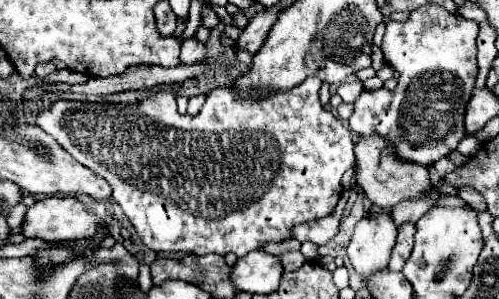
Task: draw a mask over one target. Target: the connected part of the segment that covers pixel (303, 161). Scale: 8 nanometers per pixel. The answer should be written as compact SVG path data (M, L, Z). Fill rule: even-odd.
M310 77L306 81L302 81L300 85L280 91L280 89L270 89L268 95L262 95L252 99L252 95L244 95L232 87L216 87L208 93L208 105L204 105L200 109L200 113L196 117L190 115L180 115L176 111L176 99L172 91L156 91L150 93L146 99L136 101L136 103L84 103L84 101L54 101L48 109L38 113L36 125L46 131L48 135L52 135L58 145L62 145L64 149L68 149L68 153L82 163L84 167L92 169L96 175L104 177L110 187L114 189L114 201L122 207L124 215L130 219L130 223L134 225L138 237L142 239L142 243L152 249L152 251L160 251L160 253L194 253L194 255L206 255L206 253L218 253L218 255L226 255L226 253L234 253L236 257L244 257L250 251L262 249L266 243L280 243L292 237L292 227L300 225L300 223L308 223L308 221L316 221L322 219L326 215L332 213L332 209L336 207L340 195L342 195L342 175L348 167L354 165L356 157L354 157L354 143L350 137L350 131L344 127L344 123L340 119L336 119L330 111L326 111L320 105L318 99L318 91L320 91L322 81L316 77Z

